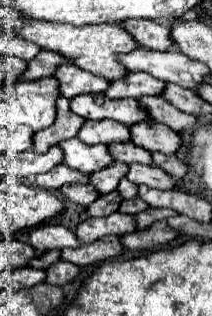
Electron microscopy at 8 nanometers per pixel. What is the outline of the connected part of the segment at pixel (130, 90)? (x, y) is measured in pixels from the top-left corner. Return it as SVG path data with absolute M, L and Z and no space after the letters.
M129 72L121 80L113 80L105 92L109 98L139 98L139 96L161 96L165 82L155 80L145 72Z

